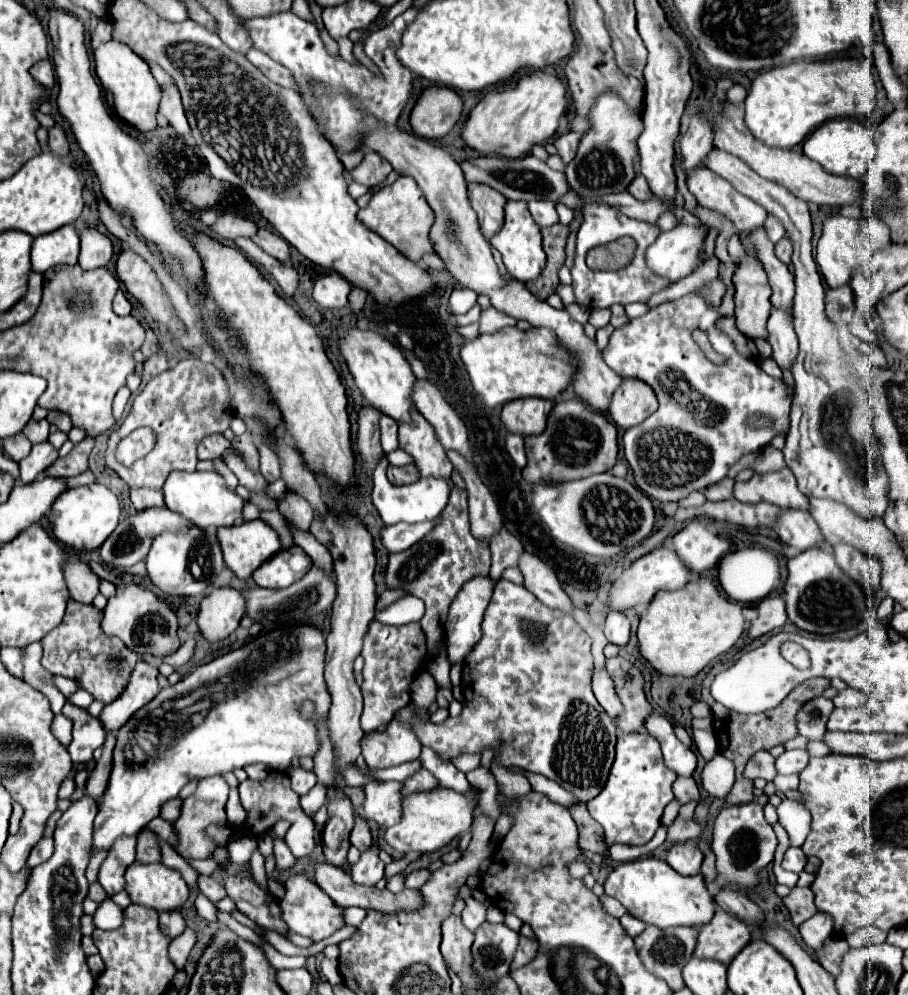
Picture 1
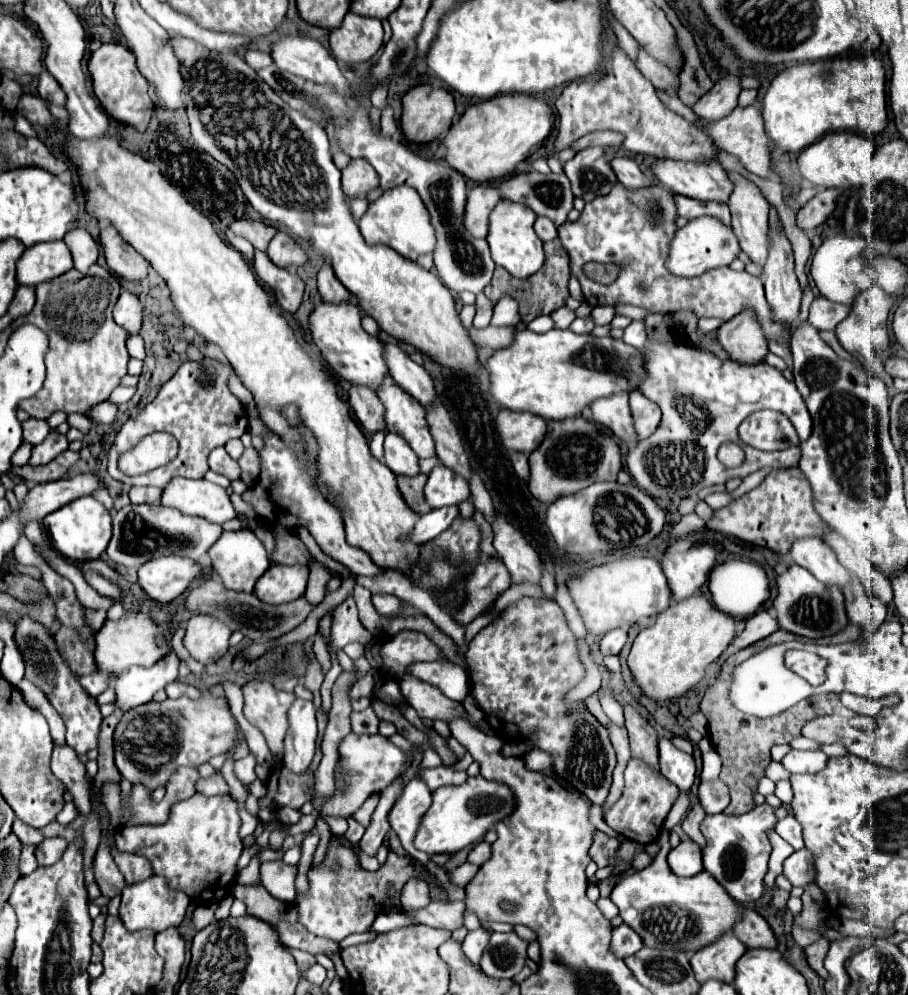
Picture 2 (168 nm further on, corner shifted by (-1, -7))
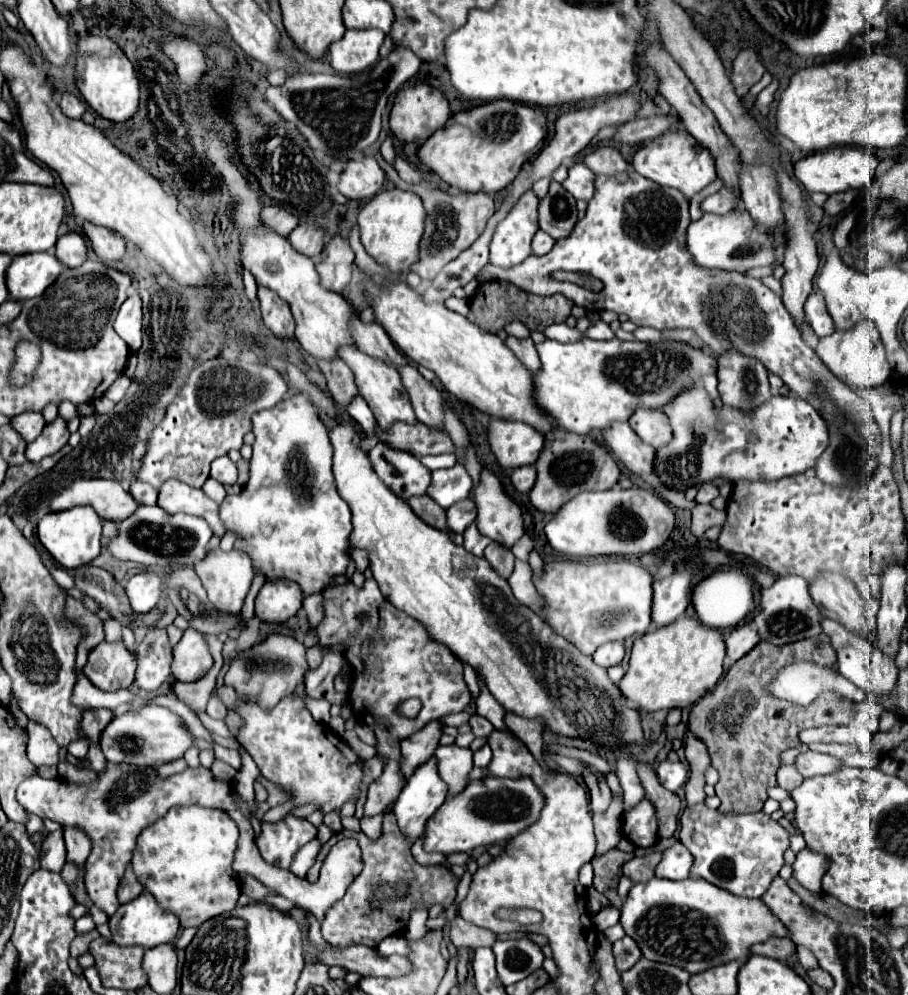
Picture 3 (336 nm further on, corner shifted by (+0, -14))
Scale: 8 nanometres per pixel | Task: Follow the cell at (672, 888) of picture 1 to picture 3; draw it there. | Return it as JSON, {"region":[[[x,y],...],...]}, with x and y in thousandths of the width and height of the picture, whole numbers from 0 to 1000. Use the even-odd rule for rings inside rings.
{"region":[[[719,882],[710,888],[699,888],[686,909],[684,915],[684,931],[688,933],[691,941],[695,941],[708,961],[713,965],[732,967],[748,971],[757,975],[759,979],[770,979],[774,975],[801,969],[805,965],[820,965],[827,959],[827,951],[836,947],[845,947],[847,943],[865,943],[867,933],[860,929],[860,925],[845,913],[843,907],[825,905],[809,901],[796,892],[787,892],[774,882],[757,882],[757,884],[728,884]]]}

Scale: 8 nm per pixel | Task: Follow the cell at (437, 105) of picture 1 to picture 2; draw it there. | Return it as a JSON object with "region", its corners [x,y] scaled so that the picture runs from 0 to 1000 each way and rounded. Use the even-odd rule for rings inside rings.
{"region":[[[460,85],[443,97],[443,132],[449,142],[471,144],[491,134],[500,120],[500,97],[485,87]]]}

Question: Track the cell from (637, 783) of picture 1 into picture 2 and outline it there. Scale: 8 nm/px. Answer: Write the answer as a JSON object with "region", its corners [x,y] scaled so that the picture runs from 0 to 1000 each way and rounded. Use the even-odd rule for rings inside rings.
{"region":[[[698,761],[692,765],[687,783],[689,783],[689,789],[687,789],[685,801],[665,817],[665,825],[681,839],[685,839],[694,845],[700,845],[705,849],[720,847],[727,839],[729,827],[731,827],[740,807],[749,799],[749,793],[742,787],[738,787],[736,783],[731,783],[731,779],[727,779],[727,775],[722,775],[707,763],[698,763]]]}

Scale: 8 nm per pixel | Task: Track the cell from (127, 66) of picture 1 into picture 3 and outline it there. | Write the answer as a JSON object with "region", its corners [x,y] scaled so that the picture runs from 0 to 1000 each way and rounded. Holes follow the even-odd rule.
{"region":[[[94,34],[85,40],[85,62],[83,62],[83,84],[94,103],[113,119],[124,123],[138,123],[151,113],[153,107],[153,80],[146,64],[140,60],[135,50],[118,36]]]}

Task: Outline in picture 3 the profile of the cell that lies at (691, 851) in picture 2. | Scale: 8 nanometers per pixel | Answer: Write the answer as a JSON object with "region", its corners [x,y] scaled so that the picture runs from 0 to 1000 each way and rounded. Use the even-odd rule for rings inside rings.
{"region":[[[746,846],[743,850],[730,856],[730,862],[721,872],[721,880],[732,882],[732,884],[754,884],[759,882],[761,868],[763,868],[763,862],[759,854],[750,850],[750,846]]]}

